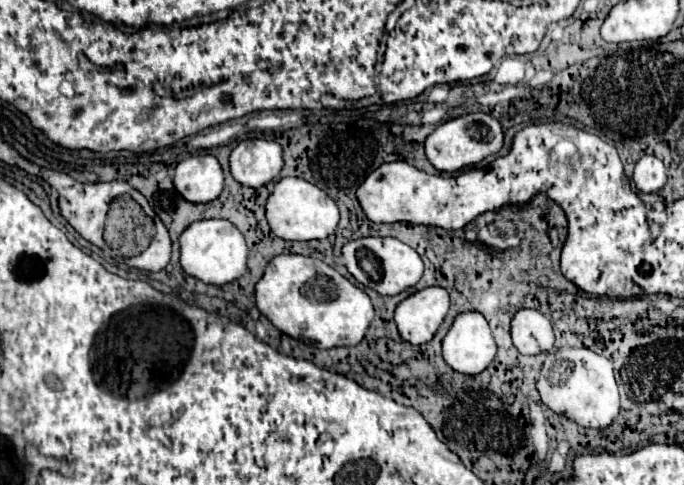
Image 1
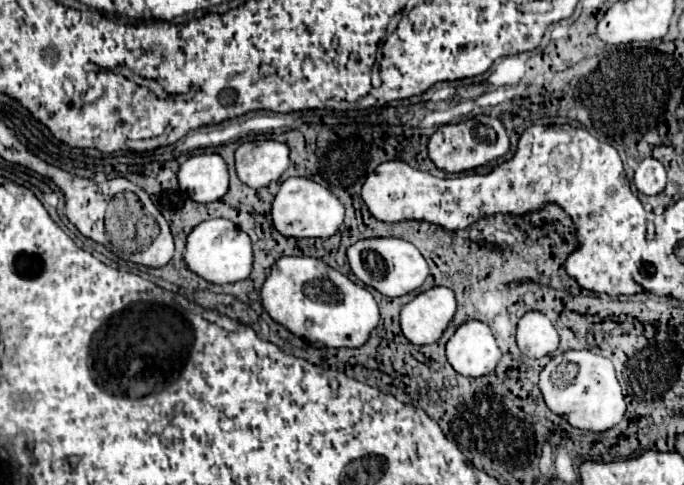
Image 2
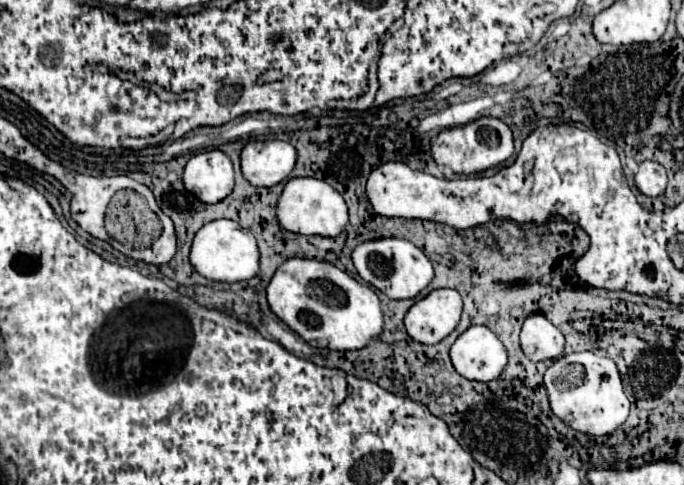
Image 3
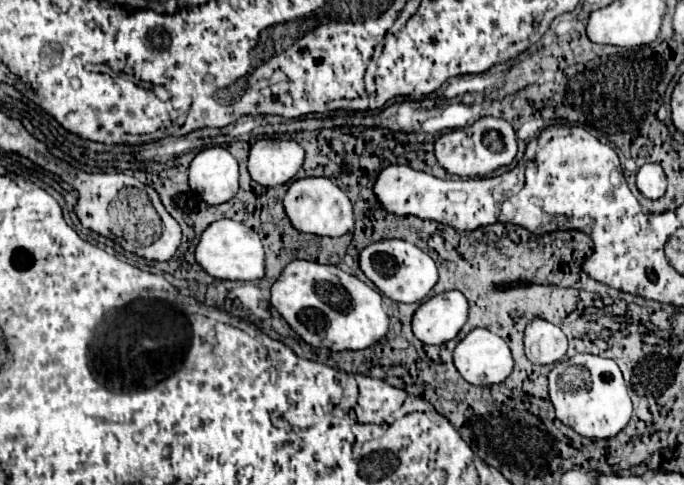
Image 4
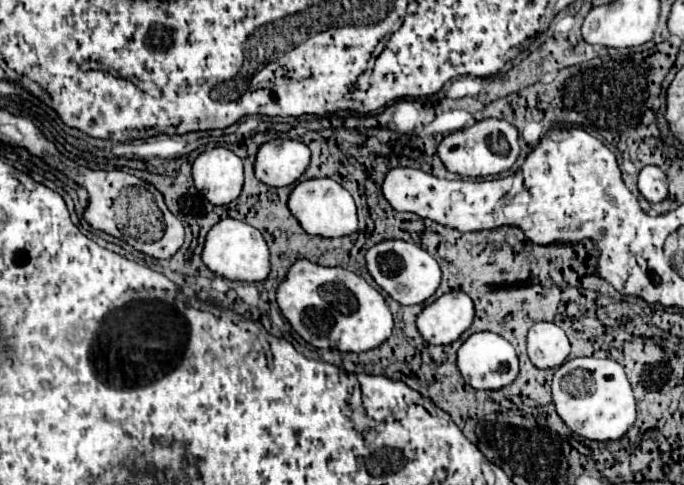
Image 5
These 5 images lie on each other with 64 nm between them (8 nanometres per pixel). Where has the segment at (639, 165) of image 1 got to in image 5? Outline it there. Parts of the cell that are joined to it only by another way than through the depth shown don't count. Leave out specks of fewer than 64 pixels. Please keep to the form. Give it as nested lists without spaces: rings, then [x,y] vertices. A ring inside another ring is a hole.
[[[644,166],[638,174],[638,190],[648,202],[662,202],[668,196],[668,178],[658,166]]]

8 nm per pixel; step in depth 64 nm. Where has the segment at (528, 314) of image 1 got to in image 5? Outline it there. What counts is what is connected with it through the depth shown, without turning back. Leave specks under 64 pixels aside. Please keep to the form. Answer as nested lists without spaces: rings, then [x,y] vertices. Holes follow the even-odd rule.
[[[536,322],[528,330],[528,356],[536,368],[556,368],[566,362],[570,342],[564,330],[552,322]]]

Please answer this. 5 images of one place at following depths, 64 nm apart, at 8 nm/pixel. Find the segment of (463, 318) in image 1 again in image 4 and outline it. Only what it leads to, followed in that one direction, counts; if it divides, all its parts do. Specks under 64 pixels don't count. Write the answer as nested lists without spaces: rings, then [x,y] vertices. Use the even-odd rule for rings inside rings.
[[[474,328],[454,348],[454,364],[470,384],[500,384],[512,372],[514,360],[506,342],[486,328]]]

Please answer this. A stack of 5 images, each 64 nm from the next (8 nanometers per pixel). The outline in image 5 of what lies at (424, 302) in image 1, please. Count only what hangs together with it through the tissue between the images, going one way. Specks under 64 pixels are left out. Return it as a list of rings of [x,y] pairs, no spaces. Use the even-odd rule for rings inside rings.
[[[464,292],[442,294],[424,306],[416,318],[416,328],[428,344],[450,344],[472,324],[474,304]]]

